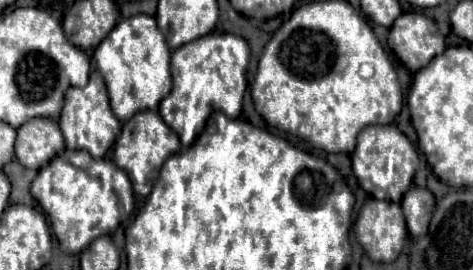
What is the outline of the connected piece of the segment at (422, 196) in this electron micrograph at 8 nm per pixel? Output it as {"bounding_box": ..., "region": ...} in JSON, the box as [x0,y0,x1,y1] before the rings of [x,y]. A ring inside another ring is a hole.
{"bounding_box":[402,186,434,238],"region":[[[412,186],[404,200],[402,200],[402,210],[406,224],[408,224],[408,232],[412,238],[420,238],[428,232],[428,224],[434,212],[434,196],[430,190],[426,188],[418,188]]]}

